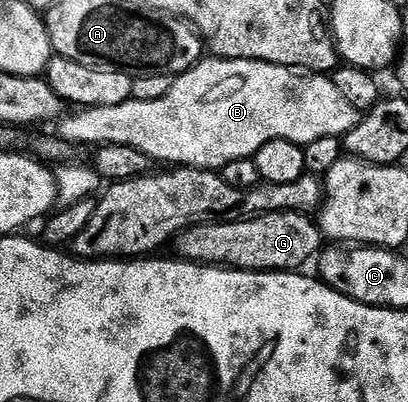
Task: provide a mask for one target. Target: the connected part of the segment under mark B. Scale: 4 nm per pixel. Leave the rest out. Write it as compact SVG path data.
M213 57L203 58L195 67L190 68L183 75L177 76L171 82L168 93L162 99L157 99L156 101L140 101L131 97L127 103L121 103L120 105L99 107L95 111L78 109L73 113L75 115L67 114L57 124L57 127L59 127L56 127L57 134L65 139L67 143L81 145L81 143L94 142L94 145L104 143L128 145L132 149L140 149L140 153L144 153L152 161L158 162L159 159L162 165L181 165L184 167L201 167L203 169L221 169L224 165L228 165L228 161L251 158L264 145L268 145L268 141L283 139L284 141L307 145L320 141L321 138L339 138L346 135L348 129L355 127L360 118L360 113L356 109L352 109L352 105L348 105L348 101L344 101L343 95L337 91L333 78L327 77L325 74L295 73L291 68L272 65L271 63L262 63L259 59L215 59Z

